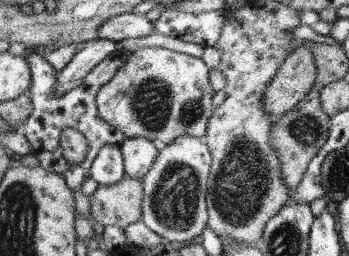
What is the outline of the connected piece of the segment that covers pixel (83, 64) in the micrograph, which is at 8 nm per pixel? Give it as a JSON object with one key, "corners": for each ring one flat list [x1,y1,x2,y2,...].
{"corners":[[99,37,81,52,77,52,58,76,56,95,65,95,69,90,80,86,87,74,115,50,116,43,112,39]]}

